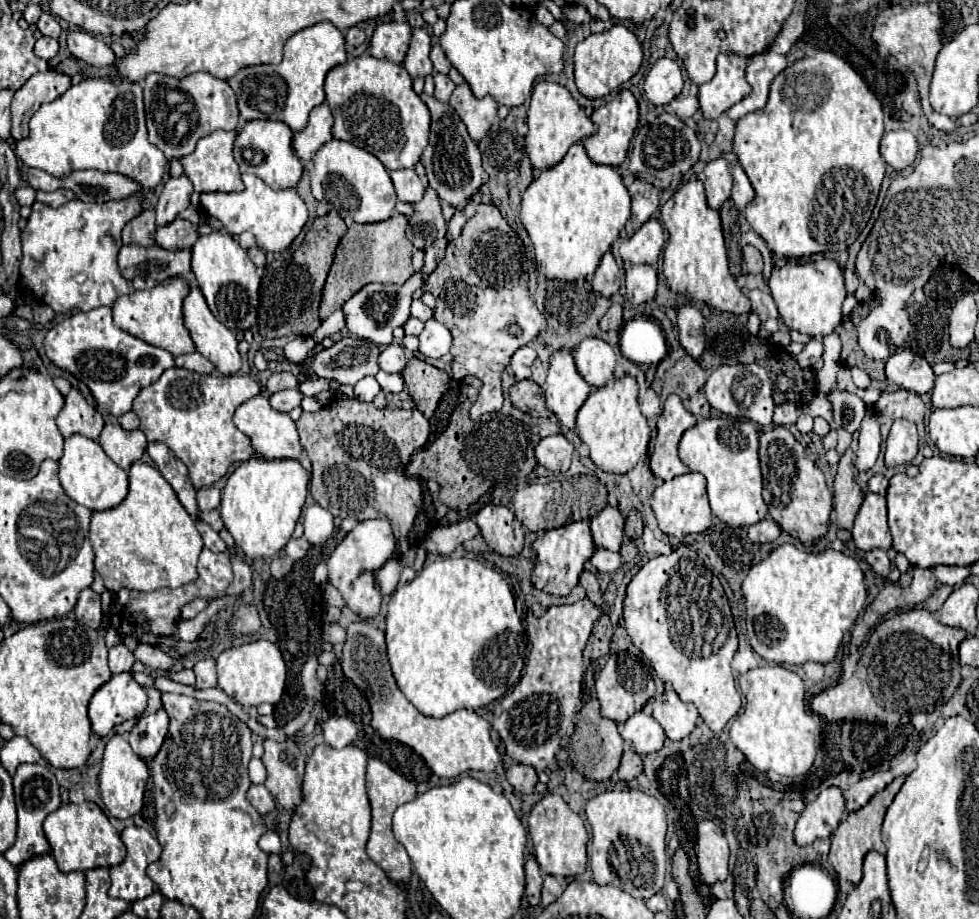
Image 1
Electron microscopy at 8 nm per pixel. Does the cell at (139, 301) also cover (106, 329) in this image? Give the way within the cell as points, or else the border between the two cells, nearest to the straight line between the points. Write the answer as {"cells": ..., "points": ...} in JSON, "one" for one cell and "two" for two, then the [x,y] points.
{"cells":"two","points":[[112,307],[112,318],[117,327],[155,347],[169,351],[174,358]]}

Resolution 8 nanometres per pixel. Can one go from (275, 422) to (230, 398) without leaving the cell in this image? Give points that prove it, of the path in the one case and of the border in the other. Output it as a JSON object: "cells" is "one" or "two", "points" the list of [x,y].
{"cells":"two","points":[[235,423],[233,421],[235,411],[241,405],[244,405],[247,401],[249,401],[249,399],[254,399],[257,395],[260,395],[260,392]]}

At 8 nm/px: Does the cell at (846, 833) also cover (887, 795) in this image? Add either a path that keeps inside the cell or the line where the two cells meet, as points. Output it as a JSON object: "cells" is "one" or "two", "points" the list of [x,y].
{"cells":"one","points":[[866,813]]}

